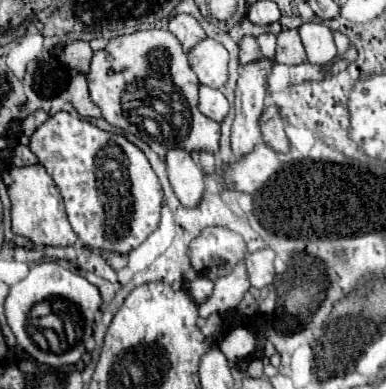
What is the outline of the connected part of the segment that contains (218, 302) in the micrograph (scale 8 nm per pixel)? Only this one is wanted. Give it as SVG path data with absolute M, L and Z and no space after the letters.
M241 260L231 274L215 282L213 296L205 304L199 304L199 316L207 318L209 314L221 314L227 312L229 308L235 308L247 290L249 290L247 264L245 260Z

